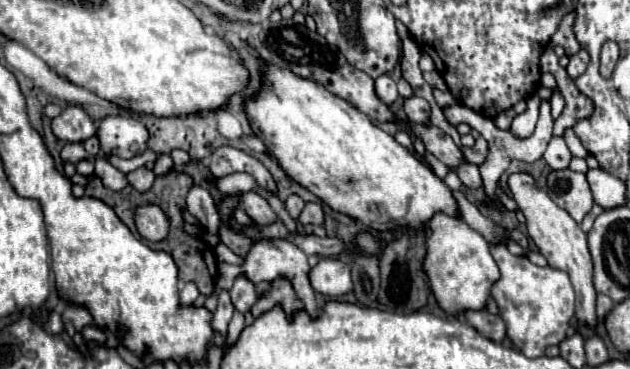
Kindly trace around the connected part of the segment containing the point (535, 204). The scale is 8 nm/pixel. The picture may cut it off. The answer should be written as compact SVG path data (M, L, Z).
M511 173L507 179L507 185L513 193L515 203L519 205L521 213L527 219L527 231L529 237L535 241L541 255L547 259L547 263L553 267L553 263L557 263L557 267L561 271L565 271L573 283L575 289L575 315L581 323L587 325L595 325L597 323L597 315L595 315L595 287L593 287L593 263L588 249L587 235L581 231L581 227L569 217L569 213L565 209L561 209L557 203L551 201L551 197L547 195L547 191L539 185L535 185L535 179L531 177L531 173Z

